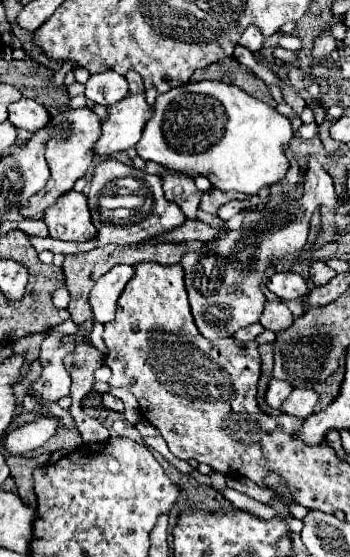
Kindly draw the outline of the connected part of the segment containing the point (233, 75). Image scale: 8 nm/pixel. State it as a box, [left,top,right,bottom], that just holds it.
[191,57,277,107]

